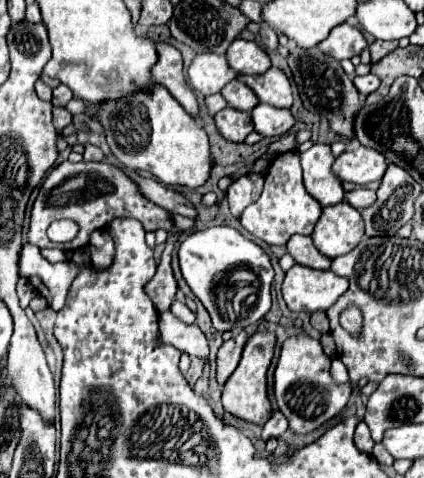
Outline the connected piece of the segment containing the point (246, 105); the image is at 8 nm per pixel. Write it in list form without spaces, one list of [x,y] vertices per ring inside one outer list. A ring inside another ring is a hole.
[[[237,78],[231,80],[221,90],[221,94],[225,96],[227,104],[233,106],[233,108],[237,108],[237,110],[253,110],[259,104],[259,98],[255,96],[255,92],[247,84],[243,84],[241,80],[237,80]]]

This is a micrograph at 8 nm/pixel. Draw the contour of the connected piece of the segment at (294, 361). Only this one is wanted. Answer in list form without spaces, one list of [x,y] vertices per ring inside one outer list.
[[[297,334],[285,340],[279,356],[279,364],[275,370],[275,398],[279,404],[279,410],[287,416],[289,428],[297,434],[309,434],[327,420],[331,420],[335,414],[343,410],[351,396],[351,382],[335,384],[331,374],[331,360],[323,352],[319,340],[313,340],[311,336]]]

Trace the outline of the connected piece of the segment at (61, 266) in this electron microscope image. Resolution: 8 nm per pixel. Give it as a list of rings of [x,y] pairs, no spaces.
[[[25,244],[19,258],[19,274],[27,280],[37,280],[37,294],[45,296],[49,306],[59,312],[65,306],[67,292],[71,288],[71,282],[79,274],[81,264],[75,264],[73,260],[51,264],[39,254],[39,248],[33,244]]]

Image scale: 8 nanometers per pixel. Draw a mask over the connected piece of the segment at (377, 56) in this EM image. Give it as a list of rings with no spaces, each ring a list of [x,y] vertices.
[[[375,40],[371,46],[369,46],[369,52],[371,52],[371,62],[377,62],[381,60],[385,54],[389,54],[391,50],[397,48],[397,42],[383,42],[383,40]]]

